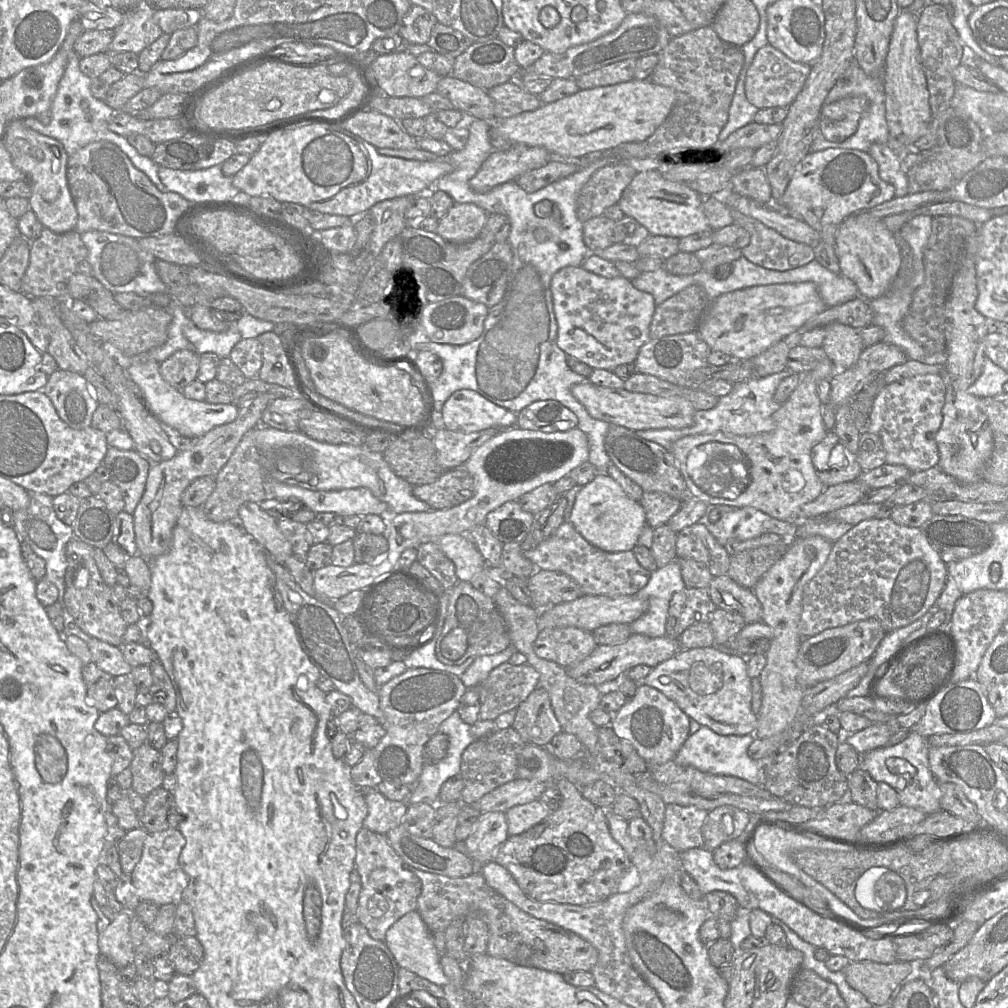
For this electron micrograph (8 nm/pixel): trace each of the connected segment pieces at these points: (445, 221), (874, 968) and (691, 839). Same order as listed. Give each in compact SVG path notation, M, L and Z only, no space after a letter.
M455 203L449 213L439 220L437 233L452 243L466 243L483 231L489 213L473 203Z
M908 961L883 964L850 962L843 970L847 983L861 992L873 1006L885 1005L896 987L910 974Z
M667 804L662 838L667 847L680 854L692 848L703 848L702 826L708 811L696 806Z

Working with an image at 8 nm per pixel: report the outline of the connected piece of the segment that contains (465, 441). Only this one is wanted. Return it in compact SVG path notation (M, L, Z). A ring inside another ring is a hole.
M442 428L429 434L437 452L439 465L445 470L463 467L471 454L486 441L505 428L488 428L472 433L462 433Z

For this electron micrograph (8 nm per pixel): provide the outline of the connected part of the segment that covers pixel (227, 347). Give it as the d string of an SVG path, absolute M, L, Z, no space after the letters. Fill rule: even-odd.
M186 317L183 334L193 344L199 355L212 352L220 358L229 357L233 347L242 339L237 321L230 322L226 331L217 333L198 328L191 318Z

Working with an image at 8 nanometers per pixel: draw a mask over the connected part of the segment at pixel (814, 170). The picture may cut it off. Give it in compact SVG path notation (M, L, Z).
M828 148L818 152L810 151L796 166L781 199L781 205L790 215L799 217L819 234L820 241L813 247L815 259L831 272L840 273L839 261L835 253L835 235L839 224L853 214L868 211L895 197L893 185L880 178L878 164L868 152Z

